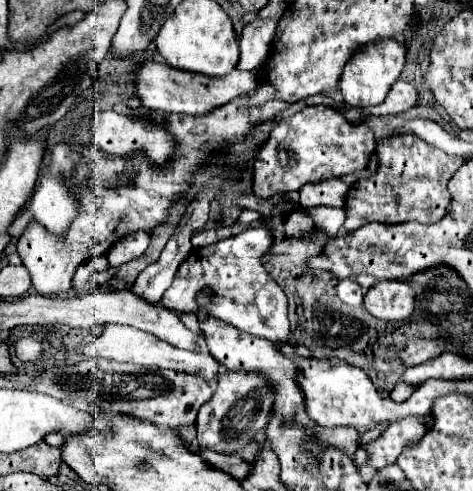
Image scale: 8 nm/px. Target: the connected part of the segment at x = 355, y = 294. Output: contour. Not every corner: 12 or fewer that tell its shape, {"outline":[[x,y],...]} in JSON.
{"outline":[[354,278],[338,282],[342,302],[362,306],[362,288]]}

